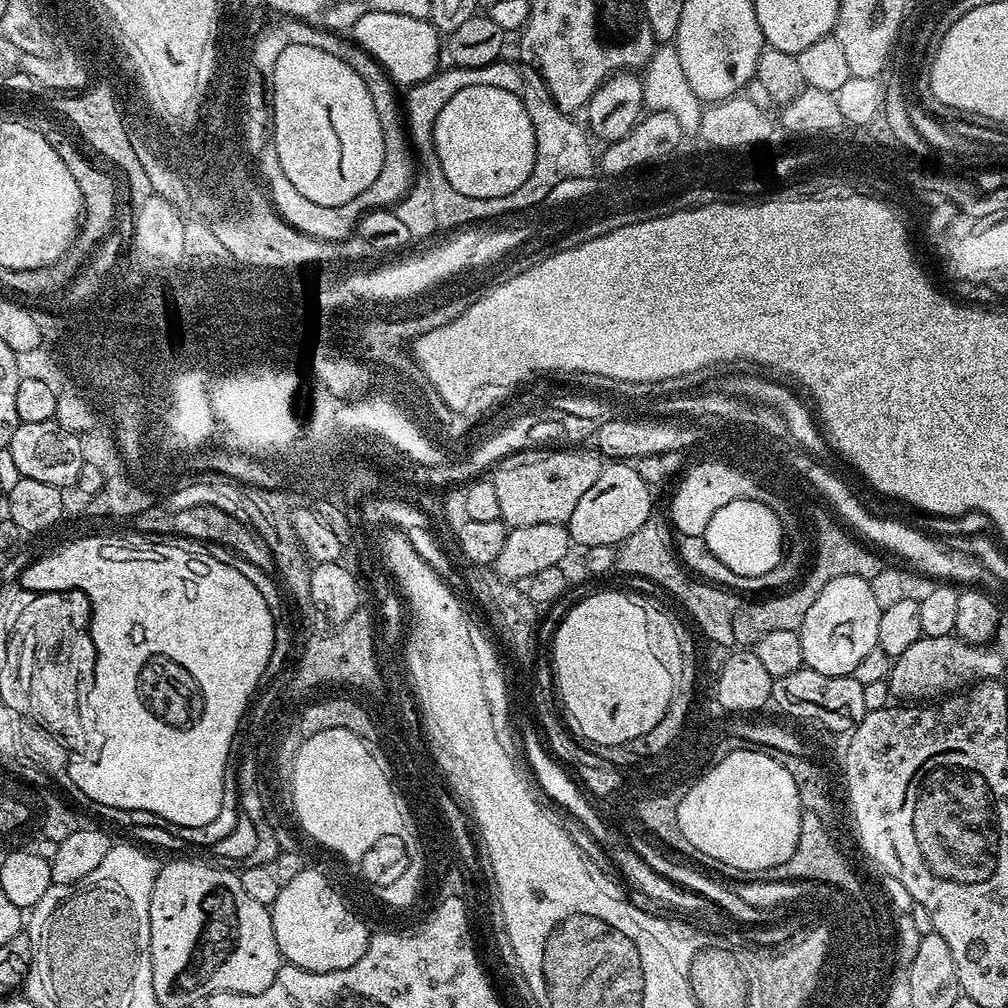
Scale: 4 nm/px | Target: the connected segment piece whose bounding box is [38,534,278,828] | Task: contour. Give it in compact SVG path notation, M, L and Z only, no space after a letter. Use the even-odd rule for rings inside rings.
M85 534L82 542L73 544L65 542L60 552L52 552L40 559L40 592L49 589L67 589L70 586L78 590L86 590L92 596L95 607L94 618L97 622L97 633L102 642L102 666L96 689L98 714L102 718L102 727L105 728L104 760L102 770L98 774L90 774L78 778L76 785L86 798L94 798L102 806L114 806L126 810L148 810L156 816L157 821L164 822L167 816L176 816L175 827L190 826L191 828L207 828L214 818L218 818L218 810L222 810L224 797L224 782L220 779L220 767L224 765L224 751L226 738L232 732L232 723L239 715L242 702L250 698L250 690L261 687L256 676L258 669L269 671L272 664L272 651L278 648L275 630L277 617L272 616L269 610L264 609L262 602L258 602L250 590L242 582L242 578L234 578L230 570L222 570L214 561L213 553L201 550L196 556L188 556L188 549L180 552L180 542L165 542L161 548L120 548L120 544L108 544L108 534Z

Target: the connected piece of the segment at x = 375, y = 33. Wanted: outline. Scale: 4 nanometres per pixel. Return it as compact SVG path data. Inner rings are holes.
M367 12L358 18L358 22L354 22L350 36L387 70L392 83L397 86L411 86L430 79L442 64L442 36L429 19L406 18L406 14Z

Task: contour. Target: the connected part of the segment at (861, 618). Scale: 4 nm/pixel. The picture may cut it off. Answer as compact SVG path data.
M843 576L826 582L806 610L806 618L802 618L798 629L804 667L818 670L818 674L853 675L858 662L862 662L866 654L877 651L881 611L869 581Z

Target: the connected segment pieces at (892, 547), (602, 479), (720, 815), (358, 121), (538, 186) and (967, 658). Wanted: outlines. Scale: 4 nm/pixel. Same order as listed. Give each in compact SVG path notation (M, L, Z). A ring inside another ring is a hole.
M842 483L840 487L829 486L827 490L827 503L837 511L837 515L845 520L848 516L853 516L862 526L866 526L871 531L870 540L874 541L877 549L885 548L888 552L893 552L896 556L901 556L904 560L909 560L920 572L925 572L928 576L936 576L940 582L955 582L960 586L972 586L975 580L980 580L986 576L986 568L983 563L977 562L967 554L961 554L951 547L939 544L936 540L931 540L924 532L919 532L916 528L907 528L904 524L899 524L899 519L883 520L882 518L872 517L863 508L856 508L857 504L852 504L848 500L848 494L852 488L847 483Z
M610 462L601 467L598 482L582 494L574 514L566 521L573 545L582 549L594 546L619 546L623 540L630 538L646 518L654 515L652 508L653 489L643 480L642 475L632 462Z
M765 752L727 756L682 800L679 829L694 850L704 849L710 858L719 858L730 866L745 870L777 866L798 846L798 788L785 766Z
M285 43L283 47L272 64L270 141L277 147L282 174L294 182L294 190L318 206L337 208L356 200L378 178L378 170L382 170L384 139L374 98L370 98L366 82L342 58L334 58L334 54L326 54L326 50L309 44Z
M525 67L523 76L524 92L522 99L526 110L530 114L530 122L534 126L534 138L536 139L534 170L530 170L530 178L526 178L525 182L522 182L518 189L510 194L507 202L497 203L495 206L493 206L494 202L492 200L486 198L469 198L457 192L445 192L444 195L441 193L438 202L441 206L442 215L447 218L449 225L460 225L468 221L478 222L479 219L488 222L488 219L496 218L499 215L502 216L528 208L529 210L535 209L546 198L546 195L552 192L555 186L566 179L586 178L597 171L598 160L594 152L592 156L593 141L590 139L589 133L583 127L580 129L572 121L575 119L556 105L554 98L549 94L548 88L544 84L544 79L533 68Z
M953 634L942 638L921 636L906 654L891 661L888 673L888 690L900 702L932 702L955 694L978 680L995 680L1003 677L1004 656L996 648L980 642L969 642Z

